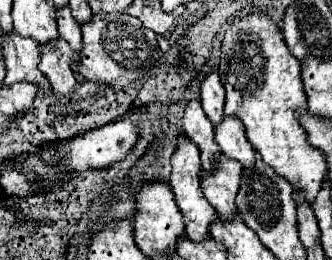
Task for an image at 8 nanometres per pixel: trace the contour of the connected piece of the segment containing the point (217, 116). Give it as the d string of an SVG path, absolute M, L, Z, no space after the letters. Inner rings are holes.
M211 70L207 78L201 82L201 102L207 118L213 124L219 124L223 120L223 106L225 106L225 88L219 80L217 70Z

